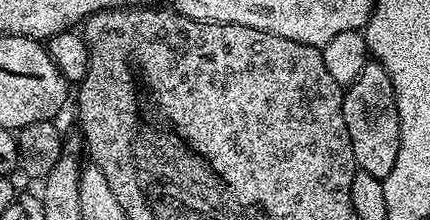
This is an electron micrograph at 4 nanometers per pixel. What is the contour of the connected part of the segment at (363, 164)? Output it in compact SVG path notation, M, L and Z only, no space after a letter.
M368 62L360 78L349 84L342 98L342 113L344 126L348 126L355 165L378 180L385 180L388 174L392 174L392 166L396 166L396 154L400 150L400 126L394 87L382 64Z

